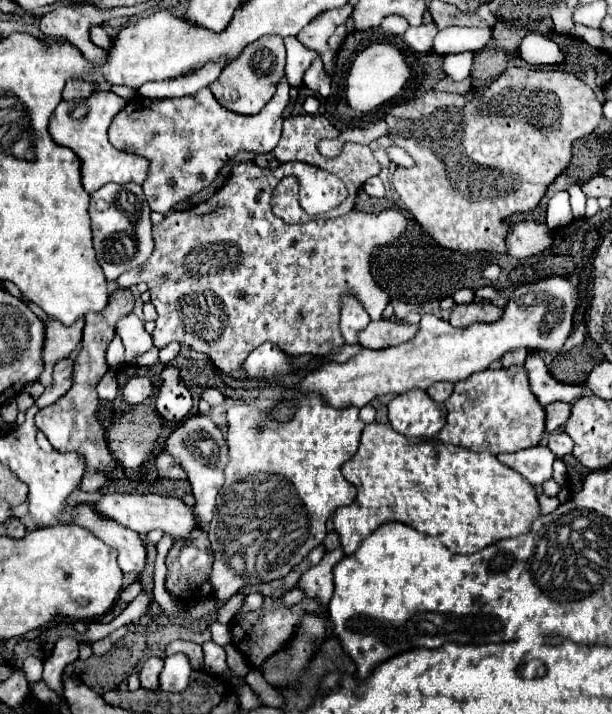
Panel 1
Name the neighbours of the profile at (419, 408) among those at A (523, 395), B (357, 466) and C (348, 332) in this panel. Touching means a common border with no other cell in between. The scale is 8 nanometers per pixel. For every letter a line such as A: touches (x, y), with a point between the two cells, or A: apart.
A: touches (445, 419)
B: touches (408, 436)
C: apart

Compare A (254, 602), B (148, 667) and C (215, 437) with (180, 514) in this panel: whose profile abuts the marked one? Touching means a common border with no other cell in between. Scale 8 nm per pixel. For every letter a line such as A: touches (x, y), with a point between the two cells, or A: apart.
A: apart
B: apart
C: touches (193, 517)

